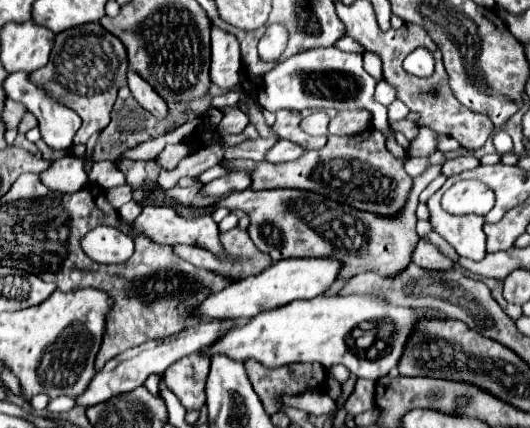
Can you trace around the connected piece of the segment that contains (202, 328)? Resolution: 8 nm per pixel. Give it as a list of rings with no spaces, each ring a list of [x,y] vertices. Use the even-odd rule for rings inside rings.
[[[193,323],[191,327],[179,331],[177,335],[169,335],[165,339],[155,339],[155,341],[147,341],[139,347],[133,347],[129,351],[119,353],[117,357],[113,357],[111,361],[105,363],[105,367],[101,371],[95,373],[95,377],[91,379],[91,383],[87,385],[87,389],[75,397],[75,407],[91,407],[97,403],[103,403],[119,393],[127,393],[133,391],[135,387],[143,385],[143,381],[153,375],[153,373],[163,373],[171,363],[179,361],[185,355],[197,353],[199,347],[207,347],[207,343],[211,343],[211,339],[217,339],[223,331],[227,331],[227,327],[231,327],[231,323]]]

